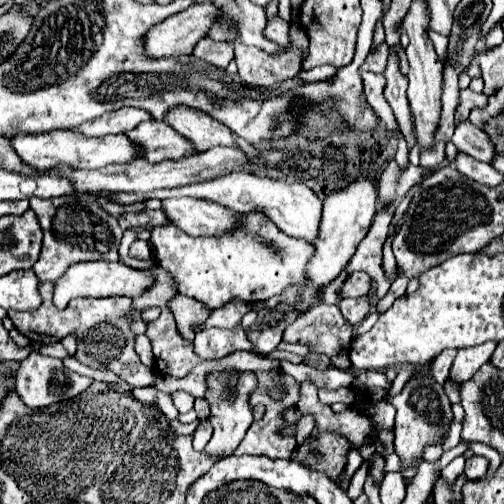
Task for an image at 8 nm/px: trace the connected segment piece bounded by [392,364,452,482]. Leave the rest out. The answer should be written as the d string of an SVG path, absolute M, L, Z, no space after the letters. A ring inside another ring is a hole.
M430 364L424 366L414 366L414 376L404 384L404 390L392 398L392 404L396 406L396 424L394 424L394 448L396 454L402 458L402 468L400 472L404 474L404 480L410 482L410 478L416 474L414 460L422 458L422 450L426 444L440 442L448 434L448 424L452 420L452 410L450 410L450 400L444 392L444 386L438 384L432 378Z

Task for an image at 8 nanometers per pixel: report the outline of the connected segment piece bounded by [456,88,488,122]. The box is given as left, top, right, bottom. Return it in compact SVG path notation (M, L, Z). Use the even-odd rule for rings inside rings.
M470 88L460 90L460 104L458 104L458 108L456 108L456 122L466 120L468 114L470 114L470 110L472 110L474 106L484 106L486 100L488 100L488 98L486 98L484 94L476 94L476 92L472 92Z

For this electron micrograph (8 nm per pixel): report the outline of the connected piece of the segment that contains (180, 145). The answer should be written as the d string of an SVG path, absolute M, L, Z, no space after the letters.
M144 122L138 124L128 138L132 138L136 144L140 144L146 150L146 160L150 162L162 162L162 160L178 160L184 156L190 156L196 152L194 144L170 128L166 122Z

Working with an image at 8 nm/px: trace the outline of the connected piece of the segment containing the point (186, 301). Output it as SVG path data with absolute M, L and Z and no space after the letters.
M178 294L170 302L170 310L176 316L180 334L188 340L194 340L194 328L200 326L210 314L210 309L207 306L194 298L186 298L182 294Z

